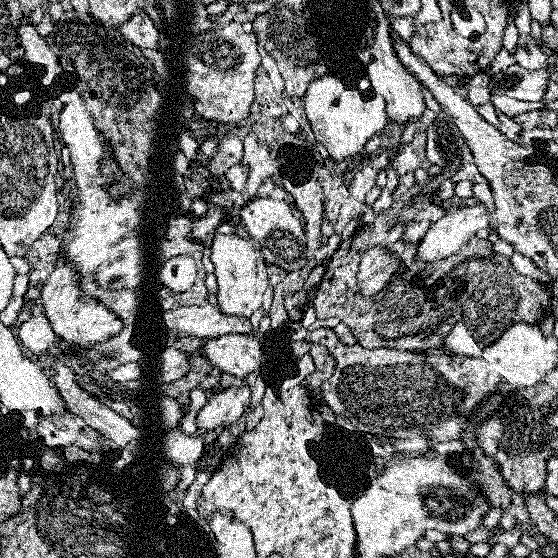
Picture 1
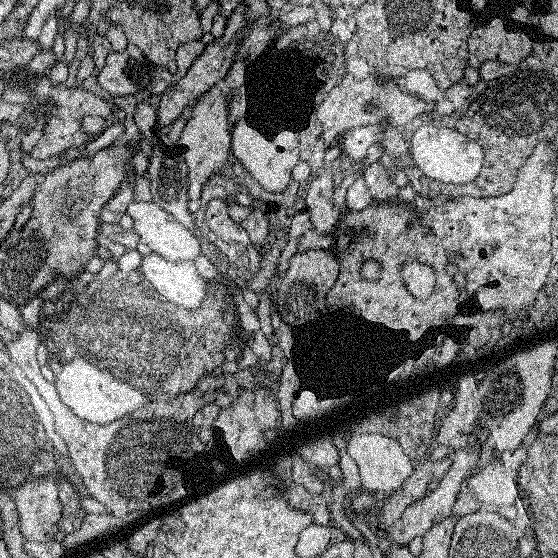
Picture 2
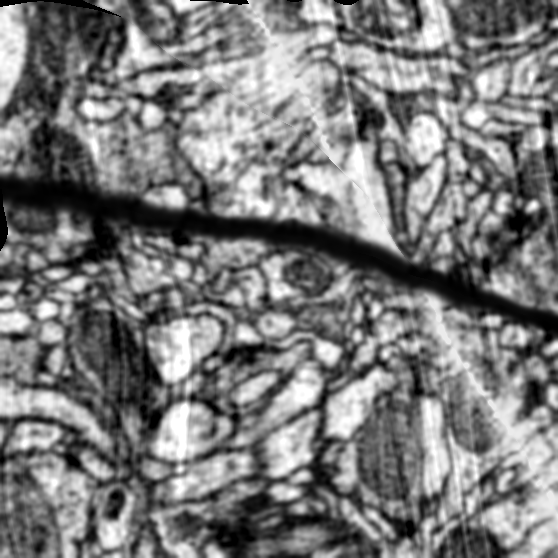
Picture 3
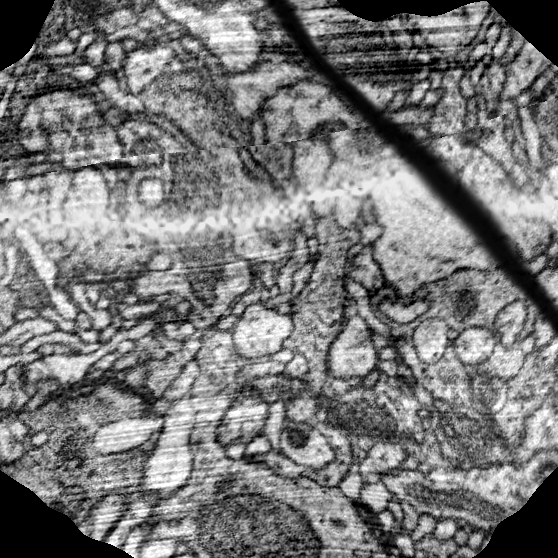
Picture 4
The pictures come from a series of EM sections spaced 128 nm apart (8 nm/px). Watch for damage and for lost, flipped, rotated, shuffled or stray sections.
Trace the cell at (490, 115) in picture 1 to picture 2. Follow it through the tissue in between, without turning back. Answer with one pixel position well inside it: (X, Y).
(107, 139)

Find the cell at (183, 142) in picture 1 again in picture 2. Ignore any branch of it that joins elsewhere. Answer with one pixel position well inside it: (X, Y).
(395, 108)

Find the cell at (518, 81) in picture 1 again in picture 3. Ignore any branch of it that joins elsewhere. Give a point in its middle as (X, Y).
(114, 514)

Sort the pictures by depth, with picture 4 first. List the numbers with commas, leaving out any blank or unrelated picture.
4, 3, 2, 1

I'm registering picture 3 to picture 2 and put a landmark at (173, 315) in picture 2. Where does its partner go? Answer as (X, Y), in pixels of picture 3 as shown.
(374, 417)

